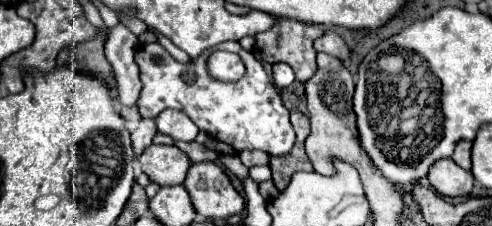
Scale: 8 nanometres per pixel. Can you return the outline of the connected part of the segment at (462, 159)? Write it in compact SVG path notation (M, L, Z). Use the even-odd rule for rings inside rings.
M460 142L452 156L452 160L464 170L470 170L470 148L472 148L472 142Z

